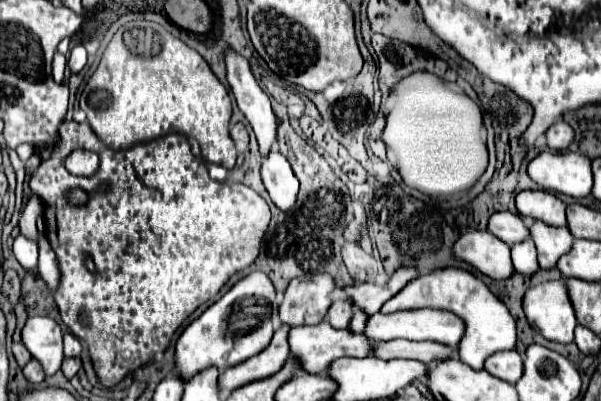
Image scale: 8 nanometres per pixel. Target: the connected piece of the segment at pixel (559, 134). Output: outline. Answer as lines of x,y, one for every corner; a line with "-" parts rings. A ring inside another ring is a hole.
559,120
553,126
549,126
549,130
545,132
545,136
547,136
547,146
551,150
561,152
561,150
567,150
567,146
571,144
571,140
573,140
575,134
573,134
573,128
567,122

